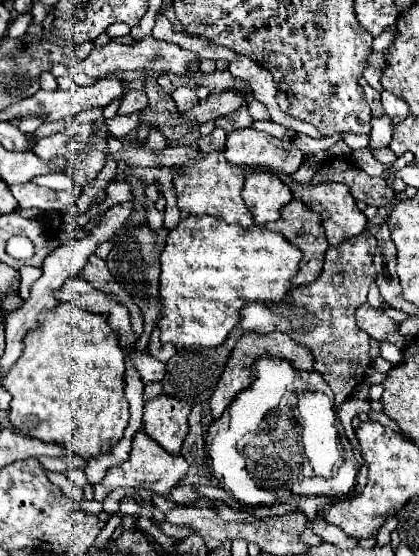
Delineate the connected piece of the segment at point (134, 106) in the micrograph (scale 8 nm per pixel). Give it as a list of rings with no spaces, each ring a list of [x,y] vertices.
[[[133,89],[133,91],[129,91],[129,93],[123,97],[121,107],[119,107],[119,115],[123,115],[123,113],[133,113],[133,111],[137,111],[137,109],[145,109],[147,105],[149,105],[149,99],[147,99],[145,91],[143,91],[143,89]]]

